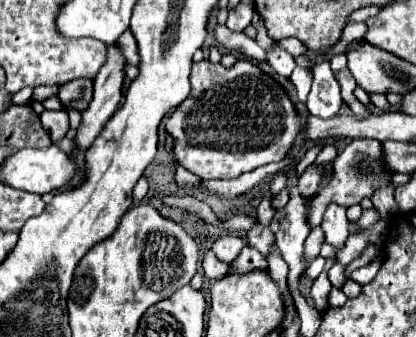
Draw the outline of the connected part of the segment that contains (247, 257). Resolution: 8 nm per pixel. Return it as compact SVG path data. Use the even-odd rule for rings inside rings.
M246 246L240 256L238 256L238 274L248 274L248 272L254 272L254 270L264 270L268 264L266 264L266 258L252 246Z

